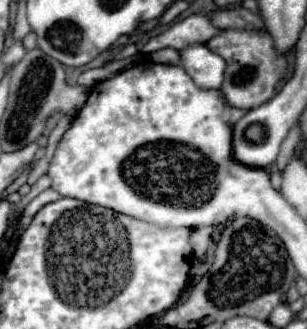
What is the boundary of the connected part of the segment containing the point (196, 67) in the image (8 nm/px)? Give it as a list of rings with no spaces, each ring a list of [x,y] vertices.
[[[205,43],[189,45],[179,51],[181,67],[203,89],[219,89],[225,73],[225,59],[209,51]]]

